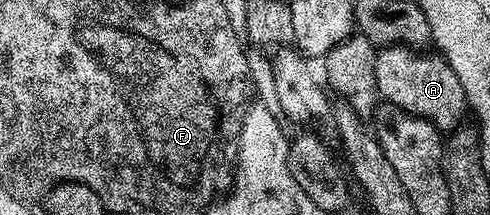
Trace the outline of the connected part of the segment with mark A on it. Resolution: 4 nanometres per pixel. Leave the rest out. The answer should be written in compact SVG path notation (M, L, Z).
M383 47L376 57L376 85L385 102L396 105L421 119L427 119L443 133L449 133L468 115L460 77L452 73L452 65L441 54L426 55L425 50L412 47Z

